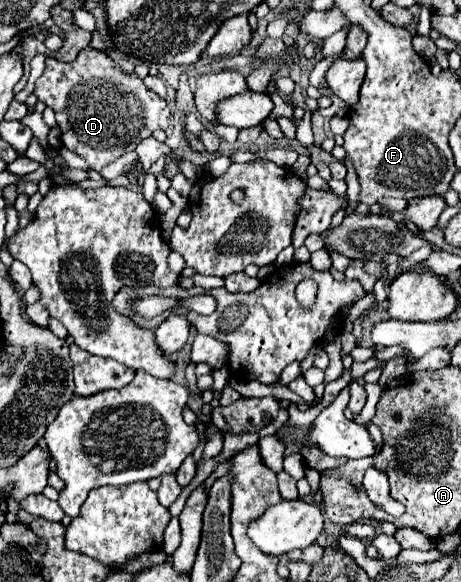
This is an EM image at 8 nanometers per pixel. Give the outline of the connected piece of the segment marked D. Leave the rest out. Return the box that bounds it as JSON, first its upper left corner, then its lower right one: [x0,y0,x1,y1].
[33,48,171,172]

